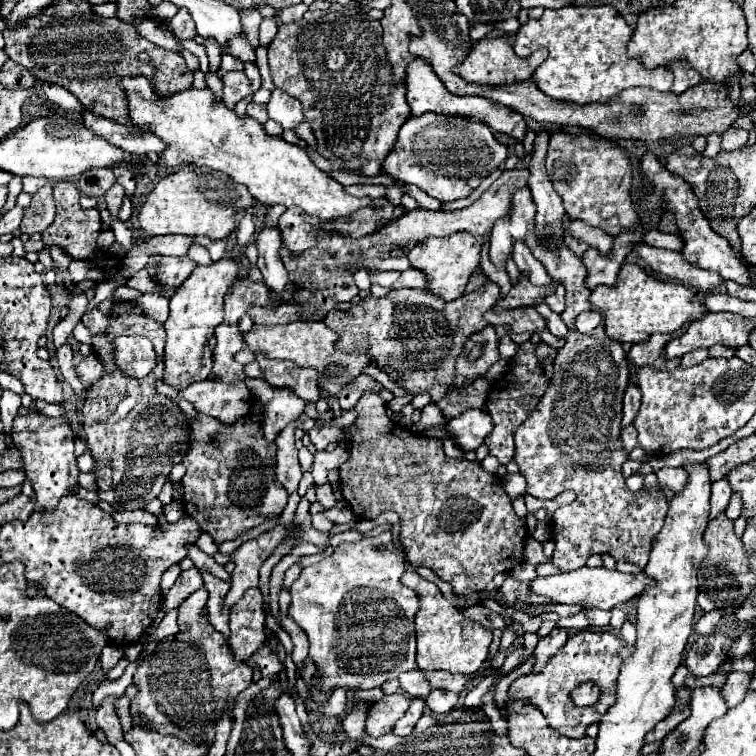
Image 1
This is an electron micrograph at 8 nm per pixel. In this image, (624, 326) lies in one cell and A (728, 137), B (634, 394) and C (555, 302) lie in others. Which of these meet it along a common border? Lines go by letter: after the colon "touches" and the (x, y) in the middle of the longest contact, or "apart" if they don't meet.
A: apart
B: apart
C: apart

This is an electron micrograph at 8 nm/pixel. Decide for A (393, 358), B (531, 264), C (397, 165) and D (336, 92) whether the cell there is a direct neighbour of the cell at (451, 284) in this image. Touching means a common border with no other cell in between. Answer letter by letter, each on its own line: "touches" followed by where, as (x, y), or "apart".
A: touches (440, 297)
B: apart
C: apart
D: apart

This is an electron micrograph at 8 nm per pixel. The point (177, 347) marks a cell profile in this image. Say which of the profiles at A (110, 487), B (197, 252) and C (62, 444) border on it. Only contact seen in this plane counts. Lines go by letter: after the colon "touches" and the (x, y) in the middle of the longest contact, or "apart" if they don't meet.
A: touches (163, 350)
B: touches (204, 265)
C: apart

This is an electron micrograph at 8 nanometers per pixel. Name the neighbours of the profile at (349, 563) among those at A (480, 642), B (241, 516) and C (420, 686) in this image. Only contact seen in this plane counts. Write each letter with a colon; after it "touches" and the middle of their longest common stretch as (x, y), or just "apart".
A: touches (415, 614)
B: apart
C: touches (405, 672)

